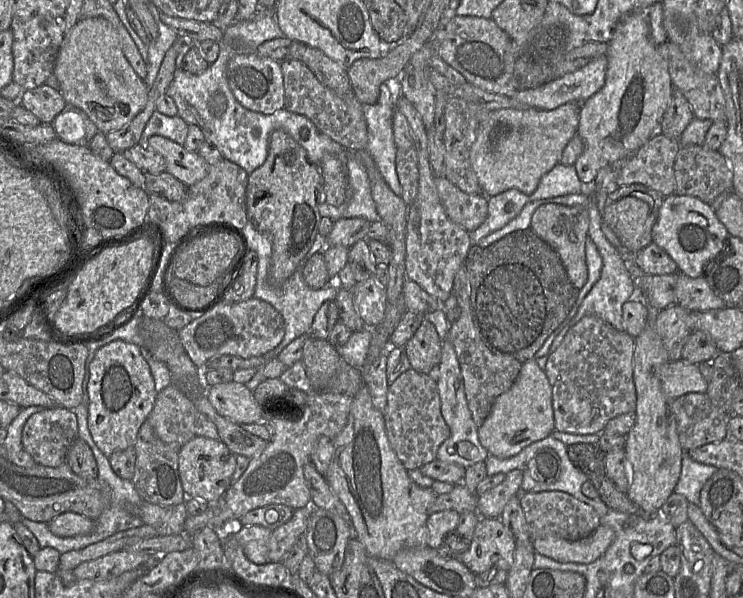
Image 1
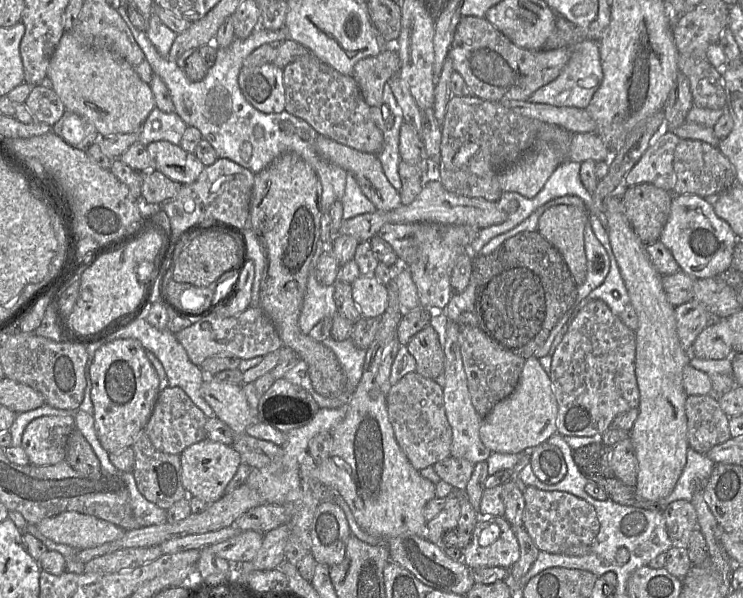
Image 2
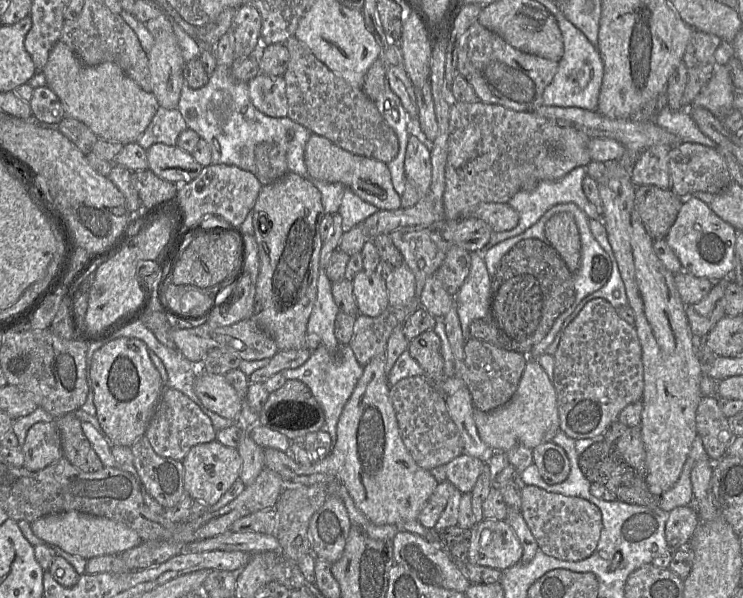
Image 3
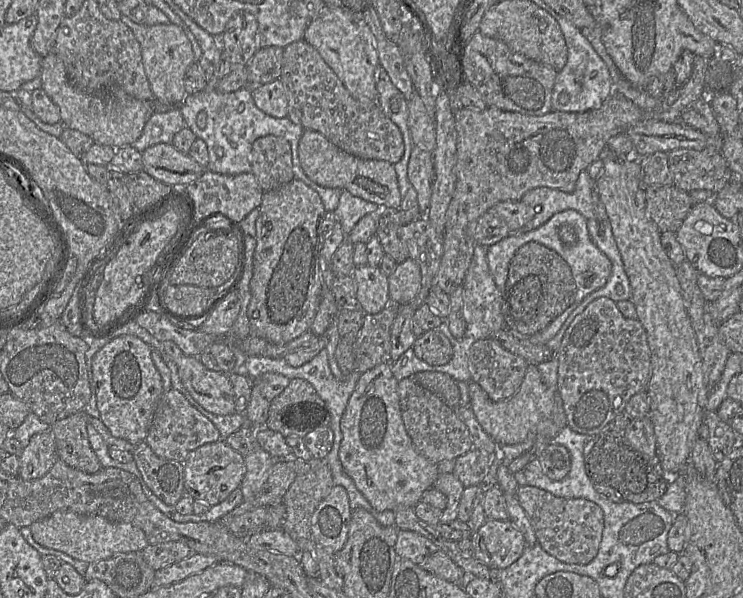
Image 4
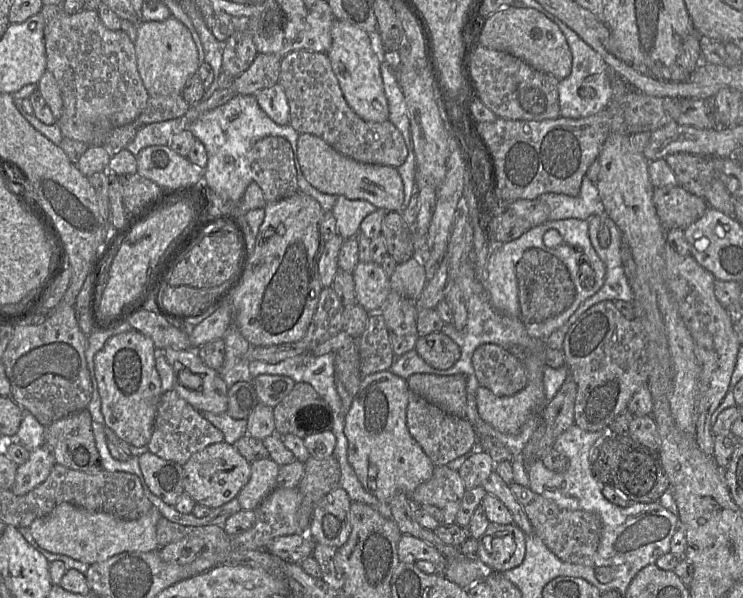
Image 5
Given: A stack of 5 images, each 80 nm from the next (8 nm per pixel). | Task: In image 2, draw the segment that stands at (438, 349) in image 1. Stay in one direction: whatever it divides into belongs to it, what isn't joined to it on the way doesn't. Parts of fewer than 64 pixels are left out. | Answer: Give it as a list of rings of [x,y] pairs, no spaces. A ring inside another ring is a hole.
[[[430,324],[416,333],[406,347],[416,361],[417,373],[432,380],[444,373],[444,349]]]

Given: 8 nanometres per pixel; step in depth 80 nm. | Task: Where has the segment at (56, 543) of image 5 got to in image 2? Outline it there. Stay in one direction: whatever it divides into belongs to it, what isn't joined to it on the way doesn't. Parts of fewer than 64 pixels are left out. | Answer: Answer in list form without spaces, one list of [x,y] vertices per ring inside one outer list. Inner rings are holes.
[[[75,511],[46,518],[36,526],[46,538],[78,550],[117,540],[126,532],[109,521]]]

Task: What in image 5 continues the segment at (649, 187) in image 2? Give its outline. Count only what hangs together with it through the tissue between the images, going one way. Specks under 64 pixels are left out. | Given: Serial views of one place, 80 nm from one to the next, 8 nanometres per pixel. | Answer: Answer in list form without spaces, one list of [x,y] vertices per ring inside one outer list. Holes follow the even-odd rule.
[[[683,186],[654,187],[653,204],[666,230],[685,229],[700,219],[710,207],[707,201]]]

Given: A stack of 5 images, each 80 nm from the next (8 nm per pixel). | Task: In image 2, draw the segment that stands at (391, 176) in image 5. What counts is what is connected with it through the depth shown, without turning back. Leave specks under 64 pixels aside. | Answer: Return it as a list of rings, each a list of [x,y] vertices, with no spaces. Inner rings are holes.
[[[323,135],[317,136],[315,148],[322,159],[352,174],[377,210],[390,211],[401,206],[400,194],[384,174],[377,154],[357,151]]]

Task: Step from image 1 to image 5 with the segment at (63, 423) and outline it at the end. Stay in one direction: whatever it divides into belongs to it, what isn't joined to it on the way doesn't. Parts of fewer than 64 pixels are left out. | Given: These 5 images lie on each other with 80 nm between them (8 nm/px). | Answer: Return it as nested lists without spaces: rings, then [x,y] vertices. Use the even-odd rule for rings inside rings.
[[[46,444],[34,449],[27,461],[17,467],[12,492],[18,496],[30,492],[47,479],[54,464],[54,456]]]

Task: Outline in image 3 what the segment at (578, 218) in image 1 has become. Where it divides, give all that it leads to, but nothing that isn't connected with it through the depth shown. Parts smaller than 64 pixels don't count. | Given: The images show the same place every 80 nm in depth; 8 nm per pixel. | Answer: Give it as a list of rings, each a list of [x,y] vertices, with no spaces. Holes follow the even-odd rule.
[[[557,213],[545,224],[545,236],[573,274],[580,266],[581,242],[578,227],[569,213]]]

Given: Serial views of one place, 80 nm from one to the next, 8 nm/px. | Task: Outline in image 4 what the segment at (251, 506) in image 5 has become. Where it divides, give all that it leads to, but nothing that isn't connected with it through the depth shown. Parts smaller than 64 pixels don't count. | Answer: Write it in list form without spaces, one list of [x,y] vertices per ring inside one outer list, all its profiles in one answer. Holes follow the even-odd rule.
[[[262,448],[244,457],[246,473],[240,488],[244,500],[256,495],[264,485],[274,464],[274,459]]]

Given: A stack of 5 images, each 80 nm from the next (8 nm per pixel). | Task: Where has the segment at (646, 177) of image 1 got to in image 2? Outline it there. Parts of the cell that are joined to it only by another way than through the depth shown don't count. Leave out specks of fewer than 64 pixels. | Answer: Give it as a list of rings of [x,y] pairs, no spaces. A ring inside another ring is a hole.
[[[666,127],[663,130],[625,176],[626,186],[650,183],[672,192],[675,185],[674,150],[680,138]]]

